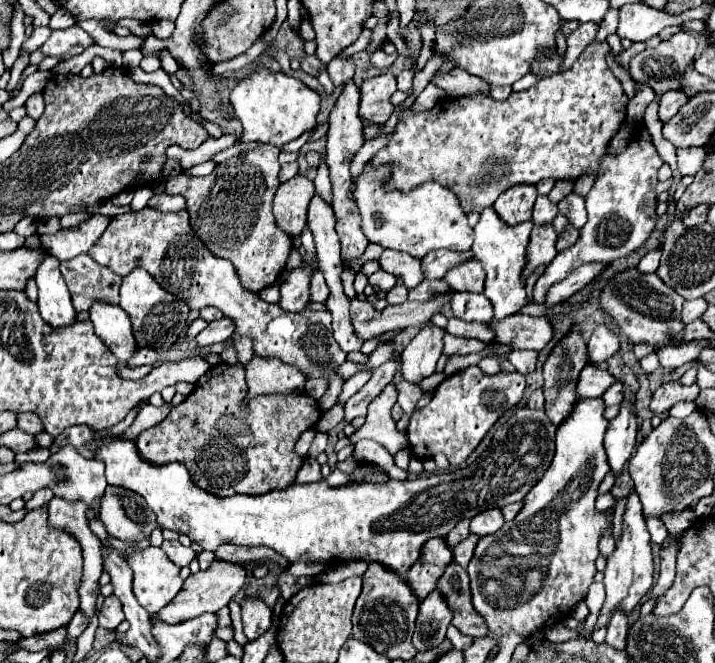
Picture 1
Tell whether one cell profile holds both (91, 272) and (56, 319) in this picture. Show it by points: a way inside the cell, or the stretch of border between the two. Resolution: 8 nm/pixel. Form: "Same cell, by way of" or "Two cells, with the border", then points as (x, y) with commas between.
Two cells, with the border (61, 261), (59, 269), (66, 281), (66, 286), (68, 286), (71, 294), (72, 304), (77, 312)

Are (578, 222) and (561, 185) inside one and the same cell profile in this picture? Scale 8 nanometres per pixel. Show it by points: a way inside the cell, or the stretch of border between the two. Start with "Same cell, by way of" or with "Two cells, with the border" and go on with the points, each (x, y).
Two cells, with the border (557, 205), (558, 202), (560, 202), (560, 200), (566, 198), (566, 196), (568, 196), (568, 194), (571, 194), (573, 191)

